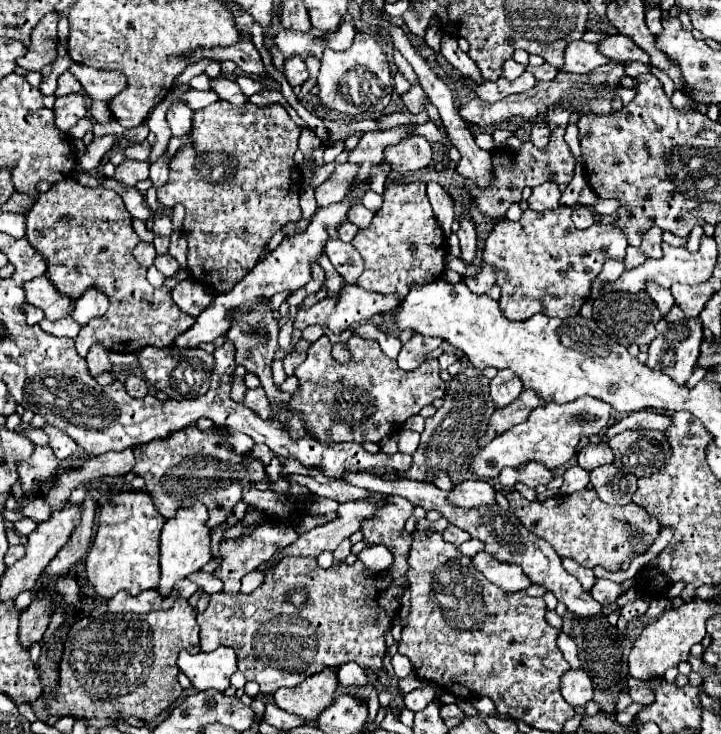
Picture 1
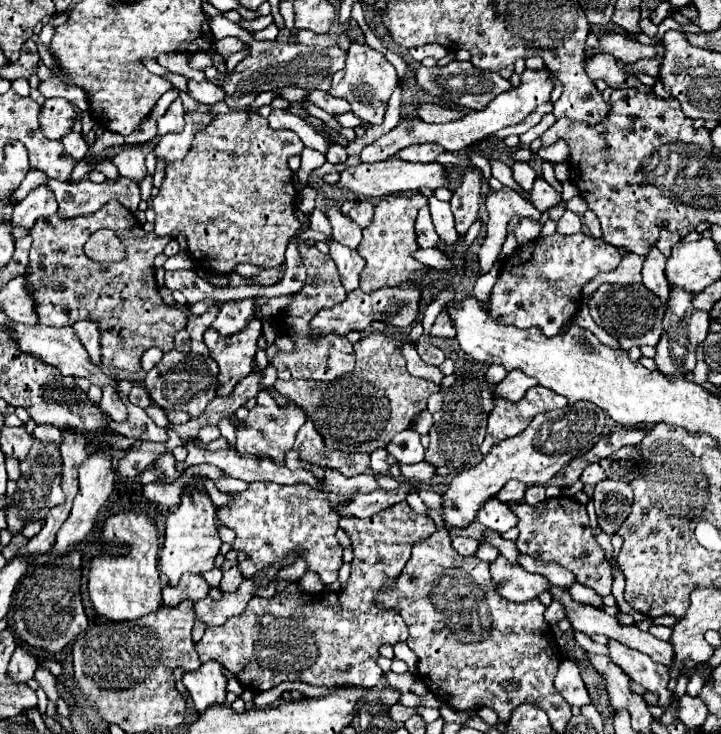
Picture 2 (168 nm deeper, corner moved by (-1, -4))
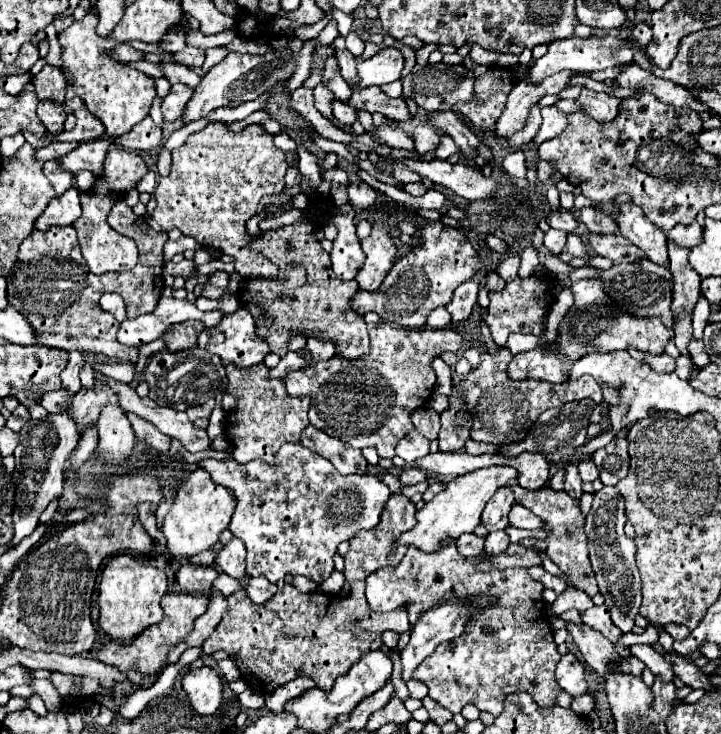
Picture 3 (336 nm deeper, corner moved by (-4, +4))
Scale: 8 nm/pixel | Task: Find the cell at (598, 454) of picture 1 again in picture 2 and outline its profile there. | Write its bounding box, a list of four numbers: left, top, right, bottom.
[581,464,605,484]

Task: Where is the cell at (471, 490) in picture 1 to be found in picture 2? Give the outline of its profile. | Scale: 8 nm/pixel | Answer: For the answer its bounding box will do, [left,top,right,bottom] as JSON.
[477,498,517,532]

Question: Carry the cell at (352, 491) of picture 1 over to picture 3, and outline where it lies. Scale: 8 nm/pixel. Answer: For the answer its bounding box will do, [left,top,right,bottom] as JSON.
[400,466,428,486]

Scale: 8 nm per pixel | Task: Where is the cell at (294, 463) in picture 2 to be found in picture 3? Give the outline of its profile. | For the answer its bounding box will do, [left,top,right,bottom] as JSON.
[198,443,390,586]

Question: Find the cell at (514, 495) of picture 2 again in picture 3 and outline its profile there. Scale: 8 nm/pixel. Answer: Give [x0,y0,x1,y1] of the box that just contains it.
[482,488,514,532]

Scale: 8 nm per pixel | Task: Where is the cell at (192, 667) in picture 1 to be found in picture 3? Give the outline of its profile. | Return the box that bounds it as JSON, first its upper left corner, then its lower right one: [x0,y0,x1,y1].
[182,668,222,716]

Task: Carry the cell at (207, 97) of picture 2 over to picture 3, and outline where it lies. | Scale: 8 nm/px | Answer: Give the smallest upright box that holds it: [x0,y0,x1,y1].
[160,62,202,88]

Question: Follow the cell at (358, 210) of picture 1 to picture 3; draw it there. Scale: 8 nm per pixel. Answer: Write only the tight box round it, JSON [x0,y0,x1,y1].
[348,182,378,210]

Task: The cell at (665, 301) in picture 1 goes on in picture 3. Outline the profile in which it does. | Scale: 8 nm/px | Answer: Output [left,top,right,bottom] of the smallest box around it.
[616,204,668,264]

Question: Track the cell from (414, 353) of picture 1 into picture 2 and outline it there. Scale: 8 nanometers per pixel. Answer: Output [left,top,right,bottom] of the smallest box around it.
[431,312,455,338]

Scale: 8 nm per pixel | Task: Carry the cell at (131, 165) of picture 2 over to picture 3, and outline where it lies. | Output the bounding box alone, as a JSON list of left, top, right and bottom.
[72,148,148,274]

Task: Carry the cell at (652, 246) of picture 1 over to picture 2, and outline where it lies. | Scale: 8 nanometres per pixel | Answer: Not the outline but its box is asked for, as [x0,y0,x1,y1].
[657,230,679,258]

